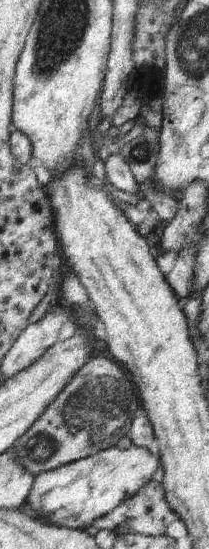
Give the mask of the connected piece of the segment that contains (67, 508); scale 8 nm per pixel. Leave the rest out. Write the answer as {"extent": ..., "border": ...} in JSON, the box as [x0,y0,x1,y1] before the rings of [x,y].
{"extent":[27,444,162,530],"border":[[[134,444],[126,450],[113,447],[40,474],[34,480],[27,504],[48,524],[55,526],[57,523],[60,528],[82,530],[137,495],[153,481],[159,467],[162,467],[162,460],[155,451]]]}

